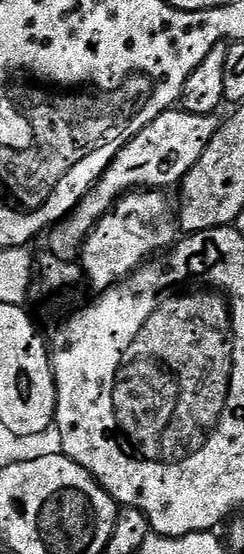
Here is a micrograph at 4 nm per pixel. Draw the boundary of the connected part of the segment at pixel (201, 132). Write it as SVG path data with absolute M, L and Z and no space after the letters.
M173 108L162 112L142 132L133 136L120 149L113 160L97 178L95 185L84 195L67 217L57 225L52 234L50 250L62 259L69 257L71 250L79 251L88 233L97 222L116 205L125 194L137 188L168 188L175 187L184 181L184 177L198 164L198 156L206 150L206 144L214 140L214 132L218 132L222 118L219 113L195 114L183 108Z

